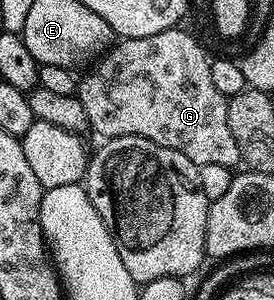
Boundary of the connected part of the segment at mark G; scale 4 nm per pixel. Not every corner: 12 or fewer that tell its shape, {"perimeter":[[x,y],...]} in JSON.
{"perimeter":[[181,29],[121,38],[78,81],[102,139],[199,168],[242,161],[210,55]]}

